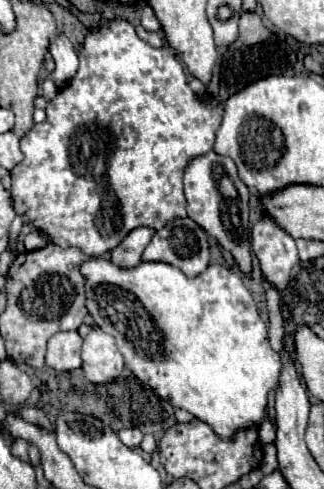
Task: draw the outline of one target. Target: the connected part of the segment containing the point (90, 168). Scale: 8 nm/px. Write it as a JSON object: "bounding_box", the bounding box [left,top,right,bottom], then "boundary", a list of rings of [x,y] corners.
{"bounding_box":[11,20,223,256],"boundary":[[[109,20],[99,30],[93,30],[85,36],[83,50],[79,52],[79,70],[71,78],[71,84],[63,86],[57,92],[57,96],[47,104],[47,120],[43,124],[35,124],[21,140],[25,158],[11,170],[11,182],[13,182],[11,194],[13,194],[13,202],[15,202],[15,212],[23,218],[25,224],[31,224],[33,228],[41,230],[49,242],[53,242],[61,248],[69,248],[69,246],[81,248],[89,256],[101,256],[101,254],[113,250],[131,230],[139,228],[139,226],[147,226],[147,228],[153,228],[159,232],[159,228],[163,228],[163,224],[167,224],[169,220],[187,216],[185,196],[183,196],[185,166],[191,158],[213,150],[215,132],[221,124],[221,118],[223,118],[221,106],[207,108],[187,86],[185,70],[171,48],[153,48],[135,34],[135,28],[127,20]]]}

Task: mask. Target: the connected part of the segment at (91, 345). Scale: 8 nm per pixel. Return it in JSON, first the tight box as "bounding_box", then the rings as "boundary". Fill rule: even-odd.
{"bounding_box":[81,326,123,384],"boundary":[[[93,326],[83,340],[81,358],[85,362],[83,376],[93,384],[113,382],[123,370],[123,356],[117,350],[115,338],[105,334],[99,326]]]}

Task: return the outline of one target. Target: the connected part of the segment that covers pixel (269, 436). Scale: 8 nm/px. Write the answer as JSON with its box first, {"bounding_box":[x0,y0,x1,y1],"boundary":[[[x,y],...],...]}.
{"bounding_box":[259,416,275,444],"boundary":[[[269,416],[263,420],[261,428],[259,428],[259,442],[261,444],[271,444],[275,440],[275,428],[271,426],[271,420]]]}

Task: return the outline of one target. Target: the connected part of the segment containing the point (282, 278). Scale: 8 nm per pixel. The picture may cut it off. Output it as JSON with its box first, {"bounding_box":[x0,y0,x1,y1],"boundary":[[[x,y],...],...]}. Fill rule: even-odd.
{"bounding_box":[251,216,299,292],"boundary":[[[263,216],[253,226],[251,244],[267,280],[279,292],[285,292],[289,284],[289,272],[299,262],[295,240],[287,232],[283,232],[271,218]]]}

